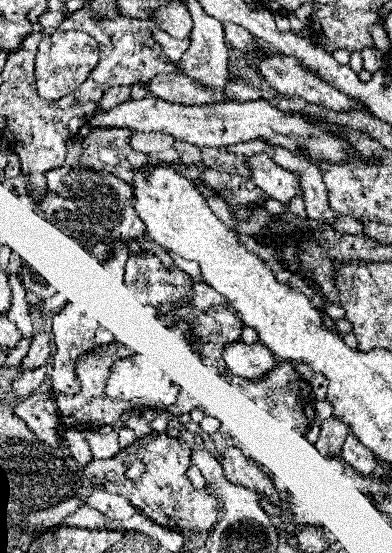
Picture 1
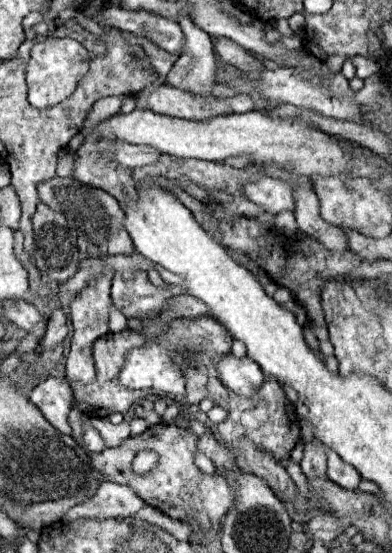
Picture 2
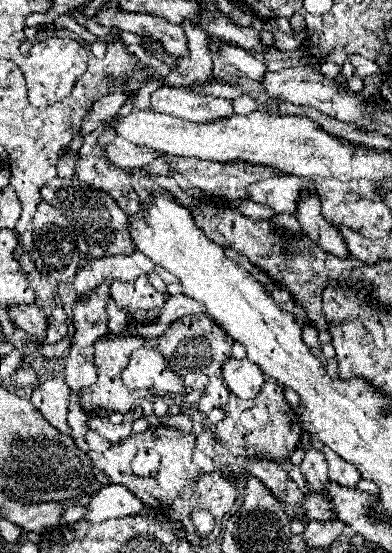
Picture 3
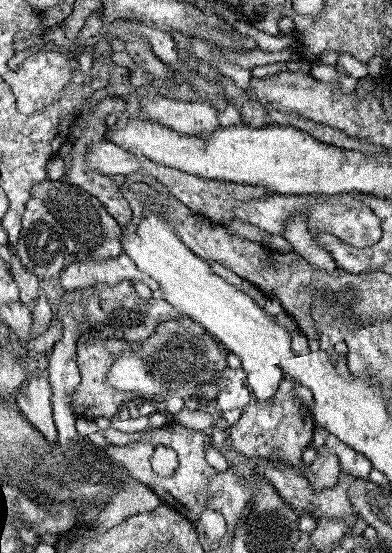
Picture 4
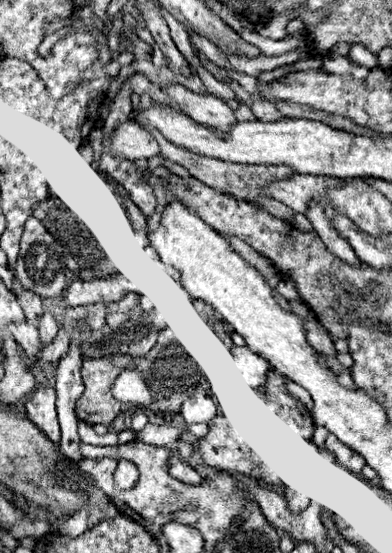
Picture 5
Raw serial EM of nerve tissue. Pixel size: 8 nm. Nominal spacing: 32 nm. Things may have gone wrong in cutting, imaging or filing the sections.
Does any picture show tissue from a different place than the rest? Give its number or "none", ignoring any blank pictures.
none

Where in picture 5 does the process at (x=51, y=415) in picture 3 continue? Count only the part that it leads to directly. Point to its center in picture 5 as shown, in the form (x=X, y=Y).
(x=41, y=410)

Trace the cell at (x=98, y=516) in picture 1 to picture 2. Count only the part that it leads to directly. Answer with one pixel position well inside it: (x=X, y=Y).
(x=89, y=509)

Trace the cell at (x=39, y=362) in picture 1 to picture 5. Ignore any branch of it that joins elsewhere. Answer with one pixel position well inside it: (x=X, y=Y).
(x=49, y=326)

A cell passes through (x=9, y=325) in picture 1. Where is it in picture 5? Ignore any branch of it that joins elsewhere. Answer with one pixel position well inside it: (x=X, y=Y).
(x=27, y=336)

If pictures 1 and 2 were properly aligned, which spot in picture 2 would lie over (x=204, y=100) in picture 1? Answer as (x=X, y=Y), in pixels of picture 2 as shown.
(x=192, y=113)

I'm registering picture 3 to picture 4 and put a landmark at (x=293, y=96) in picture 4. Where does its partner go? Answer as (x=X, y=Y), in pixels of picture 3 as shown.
(x=305, y=90)

